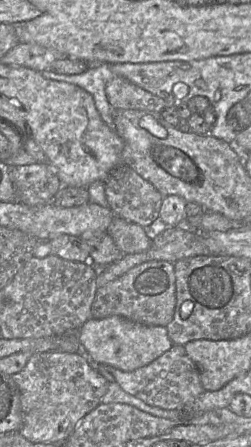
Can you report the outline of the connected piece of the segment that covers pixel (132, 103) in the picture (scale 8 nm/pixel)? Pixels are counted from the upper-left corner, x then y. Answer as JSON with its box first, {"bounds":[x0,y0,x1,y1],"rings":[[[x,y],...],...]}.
{"bounds":[106,76,166,113],"rings":[[[115,76],[106,84],[106,95],[114,109],[149,110],[161,113],[166,101],[129,80]]]}

